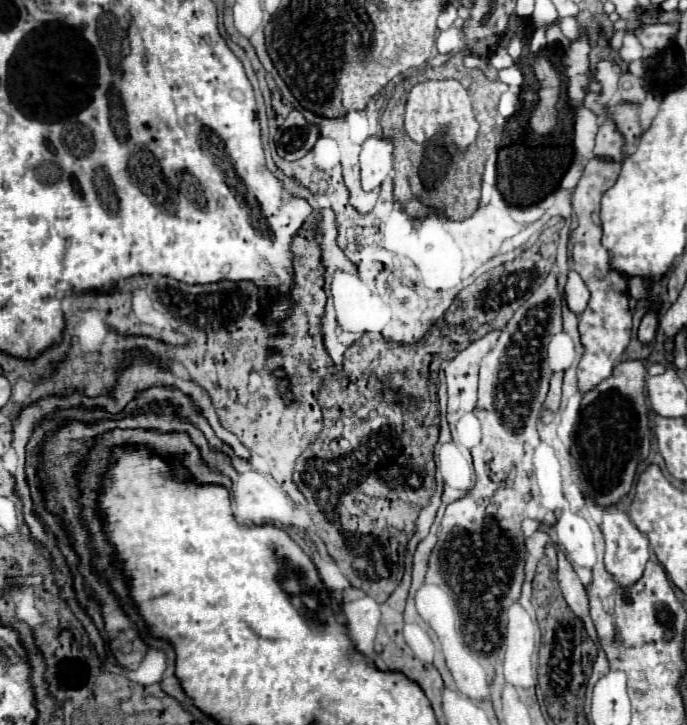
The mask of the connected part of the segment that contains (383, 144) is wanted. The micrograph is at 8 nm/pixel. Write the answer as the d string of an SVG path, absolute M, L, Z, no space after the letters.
M368 138L360 152L360 184L362 190L376 190L392 170L392 142L390 138Z

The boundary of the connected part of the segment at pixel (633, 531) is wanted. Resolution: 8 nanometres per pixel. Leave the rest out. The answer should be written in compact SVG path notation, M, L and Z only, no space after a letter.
M620 508L604 510L602 532L604 532L604 540L606 540L604 566L606 566L606 570L610 572L610 576L620 584L620 588L622 588L624 592L628 592L628 590L642 578L644 566L646 566L646 562L650 560L648 538L632 524L632 520L630 520Z

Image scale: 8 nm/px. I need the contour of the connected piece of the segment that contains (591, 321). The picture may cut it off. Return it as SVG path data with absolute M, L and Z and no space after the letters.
M596 156L586 164L580 182L572 196L572 206L578 216L578 230L574 234L574 248L572 248L572 268L582 276L584 284L590 290L590 300L586 310L578 318L580 342L584 346L582 360L578 364L578 386L582 392L592 390L604 378L608 378L618 364L622 352L630 342L630 328L632 328L632 312L628 308L628 280L624 274L610 270L608 266L608 252L600 244L602 226L600 226L600 198L602 194L614 186L620 174L620 162L616 160L598 160Z

